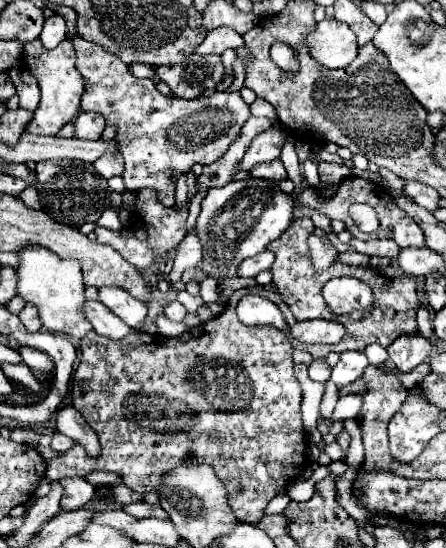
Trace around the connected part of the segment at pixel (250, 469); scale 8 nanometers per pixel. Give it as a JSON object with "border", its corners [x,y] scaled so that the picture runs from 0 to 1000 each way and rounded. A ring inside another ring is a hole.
{"border":[[[587,522],[543,526],[516,544],[498,577],[426,599],[422,606],[390,617],[296,606],[287,617],[251,624],[242,617],[224,617],[211,602],[193,609],[179,620],[184,657],[166,679],[161,741],[220,792],[220,803],[229,807],[229,828],[220,836],[202,836],[188,818],[170,810],[143,832],[108,843],[103,869],[112,876],[135,876],[148,869],[188,872],[206,858],[265,861],[287,891],[323,901],[350,898],[363,887],[368,865],[422,836],[439,847],[471,847],[511,894],[511,920],[520,923],[520,934],[543,953],[574,956],[592,942],[596,920],[623,901],[623,894],[655,883],[664,869],[677,865],[673,832],[693,834],[695,821],[673,759],[673,697],[659,690],[655,675],[655,628],[628,602],[610,595],[547,595],[534,584],[529,555],[556,536],[583,536],[596,544],[614,540]],[[435,675],[444,686],[471,686],[475,679],[480,690],[435,690]],[[439,708],[475,708],[471,726],[448,719]],[[507,708],[511,737],[475,737],[480,730],[507,734],[493,726],[502,723]]]}

